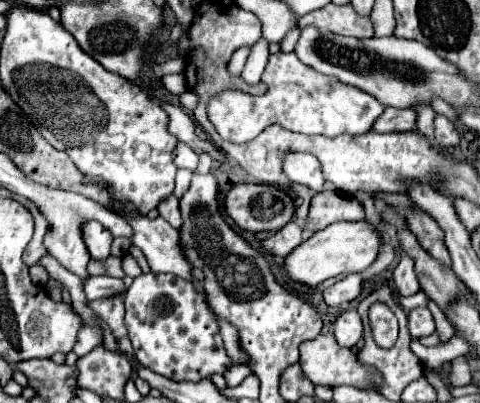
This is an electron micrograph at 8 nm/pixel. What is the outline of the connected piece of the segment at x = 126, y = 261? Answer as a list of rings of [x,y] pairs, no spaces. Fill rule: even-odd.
[[[125,256],[123,258],[123,270],[127,272],[127,276],[131,276],[131,278],[137,278],[137,276],[141,276],[143,272],[141,272],[141,268],[139,268],[139,264],[135,262],[135,258],[133,256]]]

